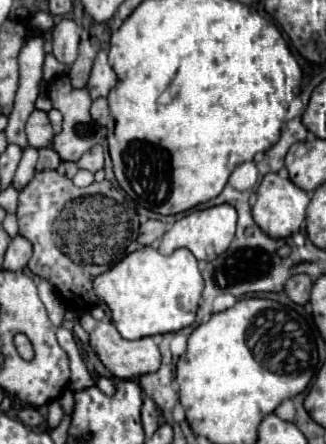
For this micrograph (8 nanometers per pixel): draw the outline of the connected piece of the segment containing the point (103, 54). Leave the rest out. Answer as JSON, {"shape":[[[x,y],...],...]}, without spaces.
{"shape":[[[99,51],[97,57],[95,57],[95,63],[93,63],[89,83],[87,83],[91,99],[107,97],[109,91],[115,87],[115,83],[117,83],[117,75],[107,61],[107,51]]]}

